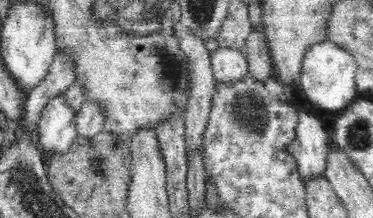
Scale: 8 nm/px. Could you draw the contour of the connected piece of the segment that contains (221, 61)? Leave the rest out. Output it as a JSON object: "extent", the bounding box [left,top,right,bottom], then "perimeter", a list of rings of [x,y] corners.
{"extent":[210,47,248,81],"perimeter":[[[218,47],[210,61],[217,81],[235,81],[248,72],[248,58],[241,49]]]}

